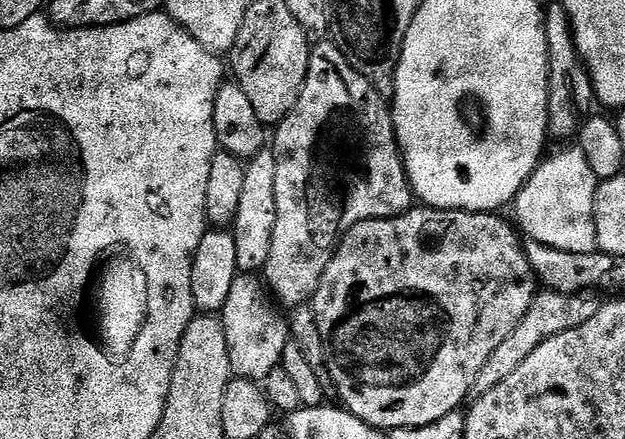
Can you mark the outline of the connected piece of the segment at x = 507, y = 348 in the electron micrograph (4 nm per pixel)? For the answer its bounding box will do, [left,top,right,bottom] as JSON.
[475,291,600,397]

